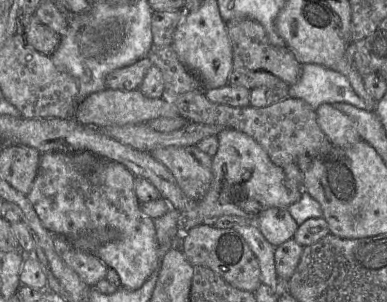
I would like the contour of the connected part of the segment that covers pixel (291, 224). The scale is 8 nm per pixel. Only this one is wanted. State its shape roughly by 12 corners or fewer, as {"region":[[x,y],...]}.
{"region":[[288,209],[261,212],[255,223],[275,247],[293,239],[299,226]]}

